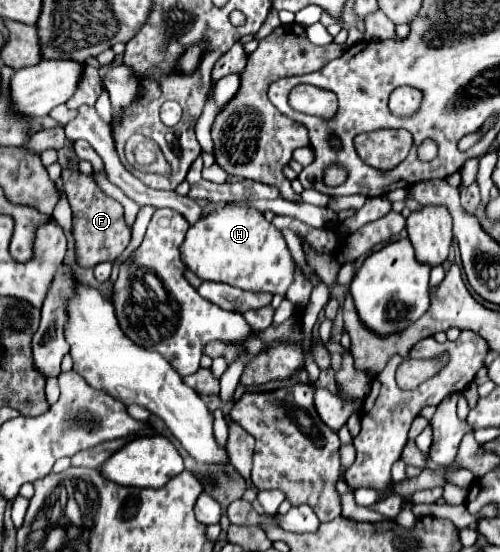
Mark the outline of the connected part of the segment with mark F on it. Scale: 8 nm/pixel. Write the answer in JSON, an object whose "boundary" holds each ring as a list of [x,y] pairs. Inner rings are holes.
{"boundary":[[[63,169],[63,187],[73,209],[73,237],[77,245],[77,263],[81,267],[93,267],[101,261],[115,261],[131,241],[131,231],[125,225],[123,205],[105,195],[93,177],[87,177],[73,169]]]}

